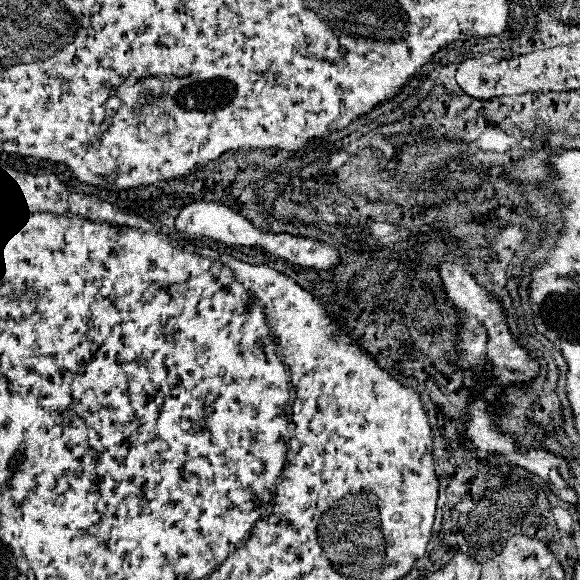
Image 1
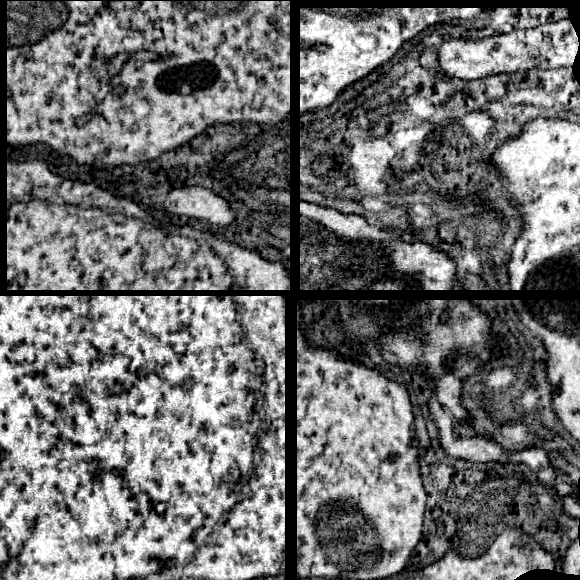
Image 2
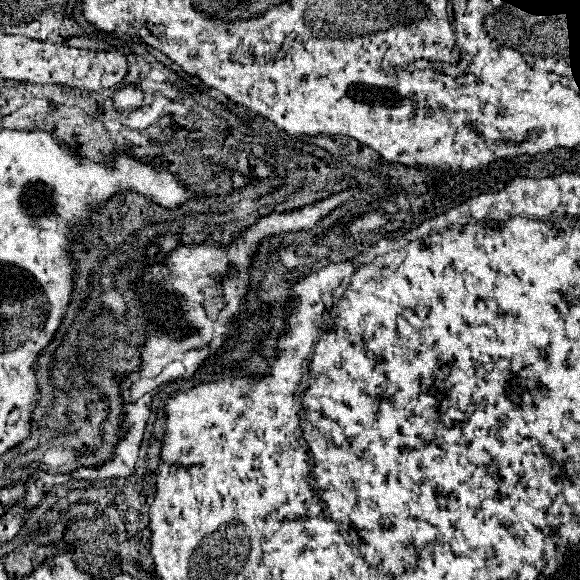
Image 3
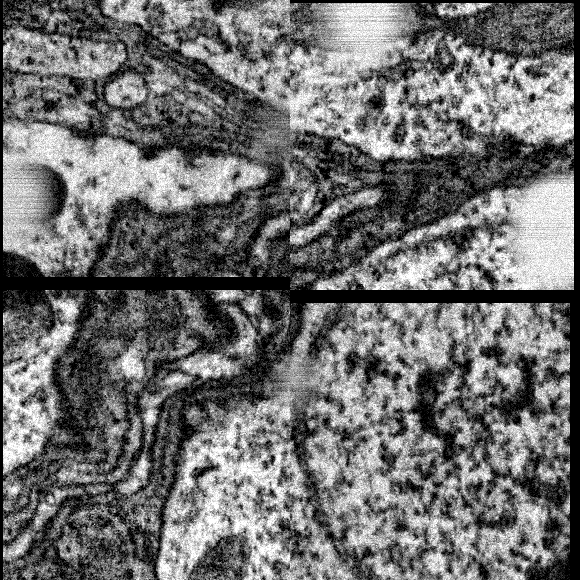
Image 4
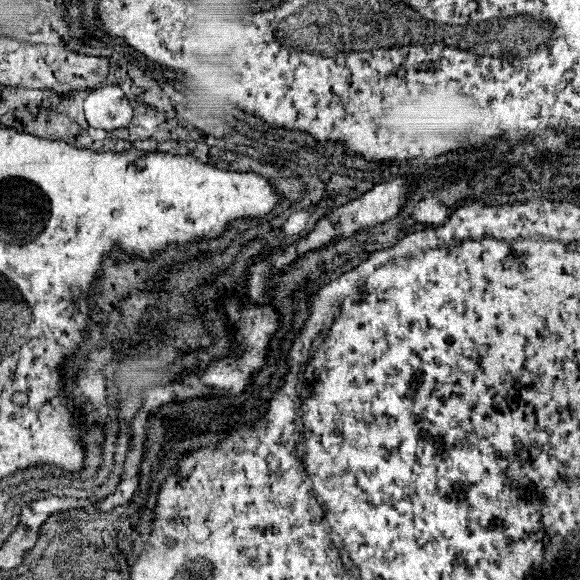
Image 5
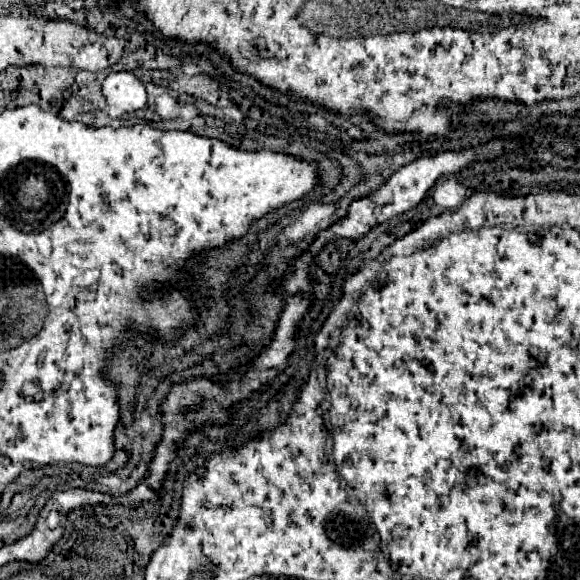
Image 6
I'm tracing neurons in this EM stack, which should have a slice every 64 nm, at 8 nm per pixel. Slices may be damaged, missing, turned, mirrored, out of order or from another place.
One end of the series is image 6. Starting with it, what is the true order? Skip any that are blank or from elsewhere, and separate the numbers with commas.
6, 5, 4, 3, 2, 1

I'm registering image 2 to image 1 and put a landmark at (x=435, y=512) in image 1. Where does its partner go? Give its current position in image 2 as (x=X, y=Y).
(x=427, y=499)

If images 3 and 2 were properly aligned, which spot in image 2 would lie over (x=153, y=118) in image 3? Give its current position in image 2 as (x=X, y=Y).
(x=412, y=104)

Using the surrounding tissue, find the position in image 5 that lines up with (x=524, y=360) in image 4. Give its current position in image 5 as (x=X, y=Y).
(x=516, y=360)

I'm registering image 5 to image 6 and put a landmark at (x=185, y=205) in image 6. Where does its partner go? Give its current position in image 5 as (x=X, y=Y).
(x=168, y=220)

